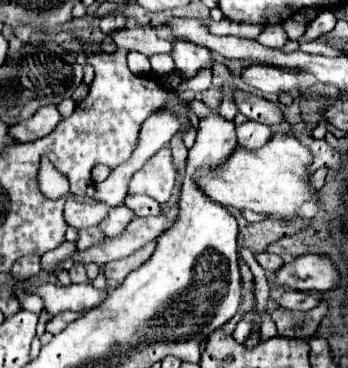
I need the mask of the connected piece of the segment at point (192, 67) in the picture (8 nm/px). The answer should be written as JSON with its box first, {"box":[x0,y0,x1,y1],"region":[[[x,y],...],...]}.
{"box":[172,40,214,82],"region":[[[178,40],[174,42],[174,52],[172,58],[176,62],[176,68],[180,70],[180,80],[188,82],[190,78],[194,78],[202,66],[206,64],[214,64],[212,52],[204,46],[196,46],[192,42],[184,42]]]}

